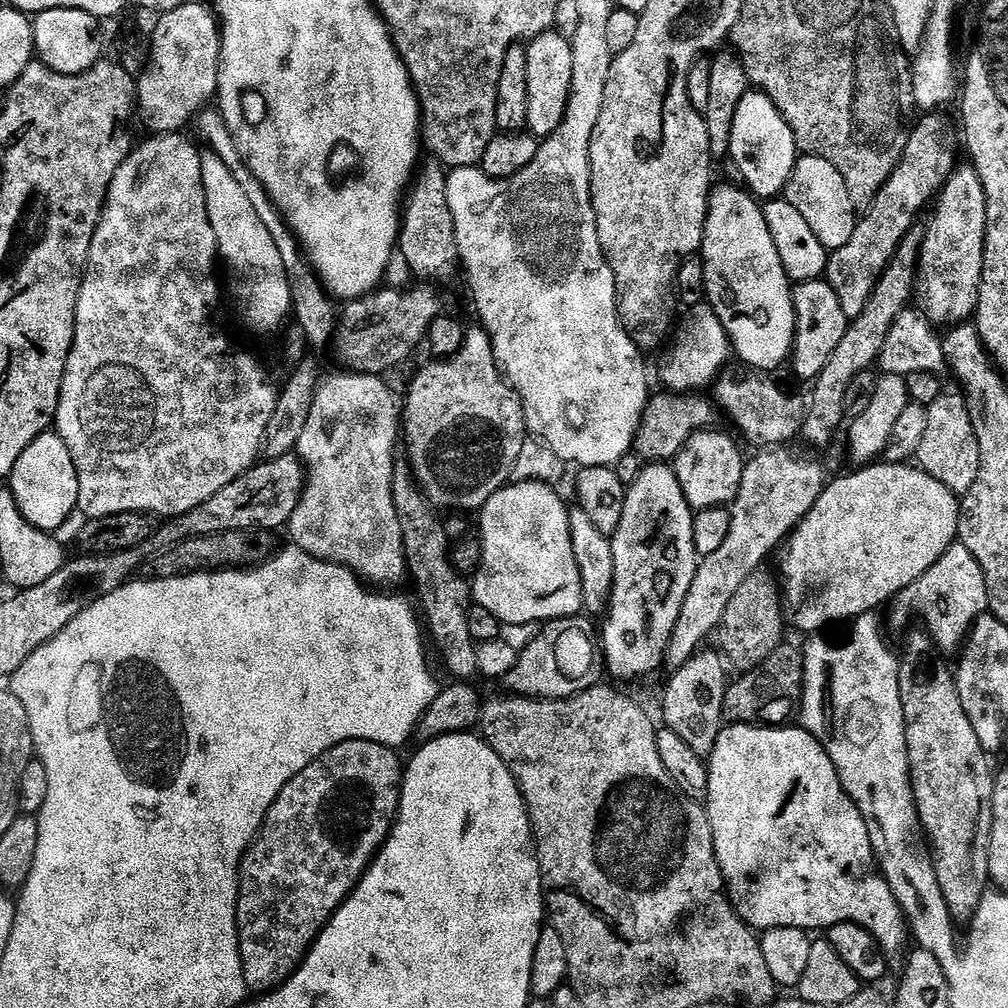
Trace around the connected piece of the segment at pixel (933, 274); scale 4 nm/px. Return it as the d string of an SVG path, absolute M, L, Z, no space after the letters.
M971 166L957 167L938 193L940 205L932 216L932 225L927 225L924 245L920 251L920 266L916 270L915 299L920 311L925 312L933 325L955 326L971 321L980 305L980 283L984 269L984 243L988 211L986 210L986 190L982 178Z

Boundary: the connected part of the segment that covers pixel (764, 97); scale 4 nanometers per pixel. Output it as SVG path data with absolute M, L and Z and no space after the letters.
M749 90L738 104L731 128L728 156L736 164L747 182L745 185L754 196L769 200L785 191L800 153L792 128L771 97L763 91Z

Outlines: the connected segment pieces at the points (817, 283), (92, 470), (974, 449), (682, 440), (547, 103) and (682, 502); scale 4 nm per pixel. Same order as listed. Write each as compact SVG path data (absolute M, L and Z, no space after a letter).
M822 278L797 283L793 289L793 300L796 312L796 332L790 364L793 364L798 377L810 382L822 372L834 348L842 342L850 317L842 309L837 292Z
M156 134L151 138L153 140L148 140L145 144L137 143L133 147L112 179L106 207L100 215L90 246L88 267L76 307L76 337L72 343L72 355L68 358L68 372L77 372L84 379L84 384L78 385L73 392L61 392L60 409L56 411L54 421L55 431L68 441L68 448L72 451L80 491L76 506L81 513L85 512L84 516L88 520L105 520L127 512L153 512L161 518L171 518L202 506L210 498L214 498L218 490L230 486L230 482L237 480L243 472L256 467L265 447L267 426L280 396L275 379L268 384L212 384L212 372L224 372L224 364L220 364L220 360L224 360L224 352L234 351L234 344L228 341L226 333L216 329L211 316L213 313L205 304L188 304L188 300L196 300L196 292L204 292L209 302L215 305L219 292L222 292L218 283L216 235L214 226L210 226L206 190L202 182L202 152L184 134Z
M945 391L935 402L927 405L928 421L925 434L914 452L920 459L918 464L923 471L931 476L941 476L948 482L952 482L955 476L971 477L980 469L978 438L970 422L968 407L964 405L963 395L953 392Z
M669 390L651 395L640 419L639 430L636 432L633 449L642 459L671 461L678 455L693 433L711 427L718 417L715 403L694 392L675 393Z
M557 30L543 32L535 36L527 45L528 61L526 62L526 82L530 85L530 106L526 128L537 138L547 138L558 130L566 114L568 99L572 93L574 78L574 54L572 42L567 35Z
M644 468L624 495L622 516L610 536L614 558L613 582L606 604L608 618L600 633L604 662L618 678L636 678L663 665L674 626L677 625L682 605L694 582L700 555L695 546L694 510L687 501L677 474L672 468L649 470Z

